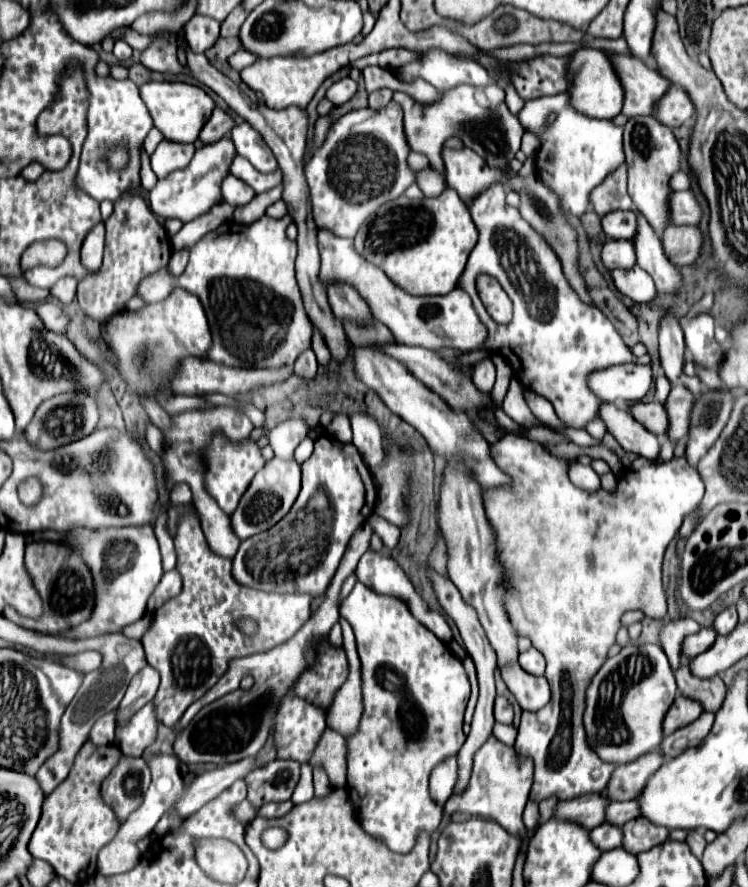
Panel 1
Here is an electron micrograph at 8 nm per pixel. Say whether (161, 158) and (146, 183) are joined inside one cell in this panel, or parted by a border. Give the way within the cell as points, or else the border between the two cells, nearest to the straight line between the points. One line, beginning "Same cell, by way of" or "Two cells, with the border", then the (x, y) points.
Two cells, with the border (150, 155), (151, 168), (153, 169), (153, 172), (155, 172), (157, 178), (159, 179)

